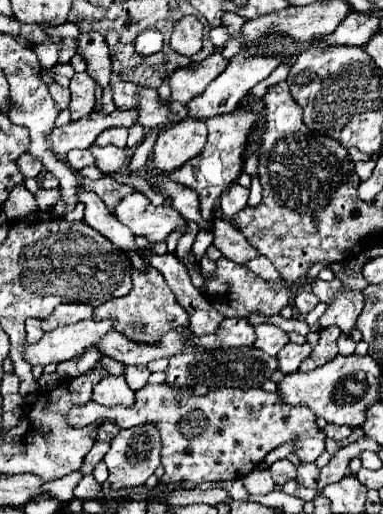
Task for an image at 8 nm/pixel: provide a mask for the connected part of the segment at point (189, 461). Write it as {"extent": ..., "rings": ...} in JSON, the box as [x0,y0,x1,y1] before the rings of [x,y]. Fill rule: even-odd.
{"extent":[66,385,326,483],"rings":[[[146,385],[136,391],[136,399],[132,407],[102,407],[94,401],[88,401],[86,405],[72,407],[66,415],[66,421],[70,427],[86,427],[96,421],[114,421],[120,429],[130,429],[134,425],[142,425],[148,421],[154,421],[160,437],[162,437],[162,465],[166,469],[162,483],[202,483],[202,481],[230,481],[230,479],[242,479],[250,471],[262,463],[262,459],[278,449],[284,443],[294,443],[298,447],[304,447],[304,463],[314,463],[320,453],[326,449],[326,435],[316,423],[316,415],[312,409],[298,405],[286,405],[282,403],[278,393],[264,391],[260,387],[248,389],[248,391],[230,391],[230,387],[222,387],[222,391],[210,391],[210,395],[196,397],[196,395],[182,395],[180,389],[172,389],[166,385]]]}

